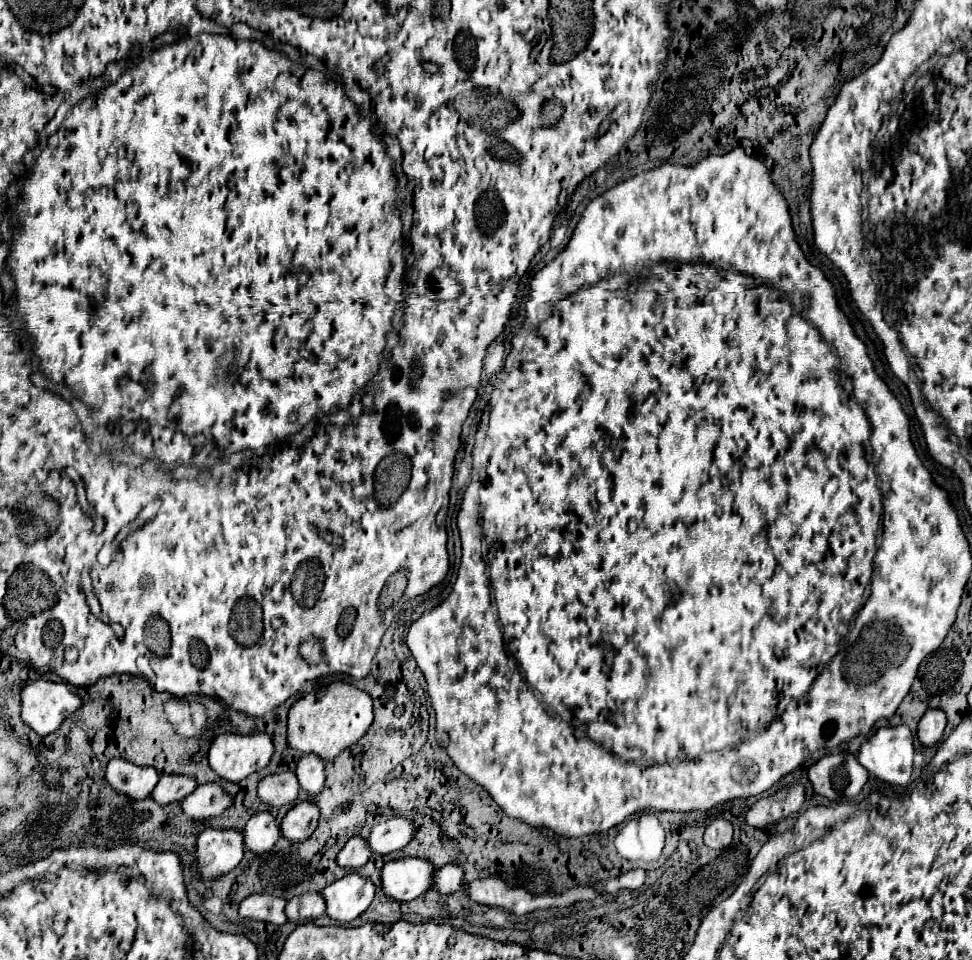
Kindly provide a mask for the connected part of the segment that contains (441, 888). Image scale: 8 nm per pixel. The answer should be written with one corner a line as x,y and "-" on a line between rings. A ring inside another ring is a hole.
448,863
444,865
438,873
436,873
436,879
434,879
434,889
440,893
440,895
450,895
454,891
458,891
464,883
464,869
460,865
454,865
454,863

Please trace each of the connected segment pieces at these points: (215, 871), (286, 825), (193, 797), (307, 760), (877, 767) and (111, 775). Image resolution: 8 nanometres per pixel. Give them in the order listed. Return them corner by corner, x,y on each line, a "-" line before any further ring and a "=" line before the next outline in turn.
204,829
196,843
198,867
204,881
214,881
232,871
244,857
240,829
=
302,801
286,813
280,825
282,835
290,841
304,841
308,835
316,831
318,819
320,819
320,807
314,801
=
216,781
200,785
182,801
182,813
192,821
208,821
222,815
234,805
234,795
226,793
224,787
=
300,757
296,765
296,775
300,781
300,787
310,793
310,799
316,799
316,795
324,789
324,761
320,757
=
906,725
880,727
872,737
862,741
858,759
870,775
890,785
906,785
912,775
912,741
914,737
=
112,759
106,767
106,781
134,801
146,799
156,787
160,775
162,773
156,773
156,769
150,769
148,765
132,765
124,759

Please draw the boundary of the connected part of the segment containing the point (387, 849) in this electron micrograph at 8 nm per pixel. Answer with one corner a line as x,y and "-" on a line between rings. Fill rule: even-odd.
392,817
372,827
368,843
372,855
386,855
408,845
418,831
418,825
408,817

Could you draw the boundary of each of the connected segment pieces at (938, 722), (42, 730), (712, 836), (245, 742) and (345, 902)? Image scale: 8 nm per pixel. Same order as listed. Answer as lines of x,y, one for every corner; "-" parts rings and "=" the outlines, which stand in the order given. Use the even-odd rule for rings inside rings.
932,707
932,709
928,709
922,715
922,719
918,723
916,735
918,735
918,739
920,739
922,745
930,747
930,745
934,745
934,743
938,743
942,739
944,727
946,727
946,713
942,709
=
38,679
32,681
24,687
22,691
22,721
26,725
32,727
32,731
36,731
40,737
52,733
54,729
60,727
60,723
70,717
78,707
82,705
82,697
70,689
70,685
66,681
48,681
48,679
=
718,815
712,819
712,823
706,827
706,833
704,833
704,843
710,847
710,849
724,849
732,843
732,837
734,837
734,827
732,823
724,817
724,815
=
222,733
214,739
208,761
220,777
238,783
250,773
264,769
272,755
274,739
268,733
=
352,871
322,889
322,895
328,903
326,915
334,921
346,923
354,921
368,909
368,905
374,901
376,885
358,871

